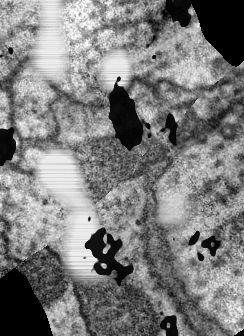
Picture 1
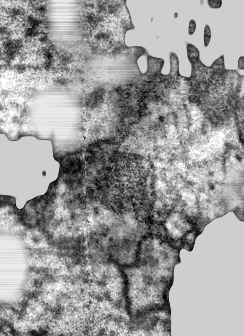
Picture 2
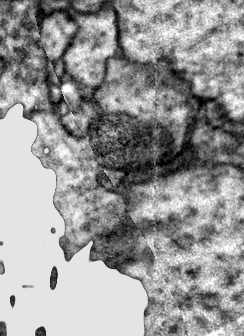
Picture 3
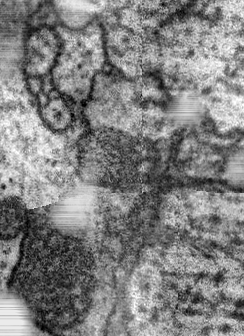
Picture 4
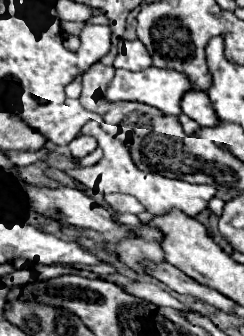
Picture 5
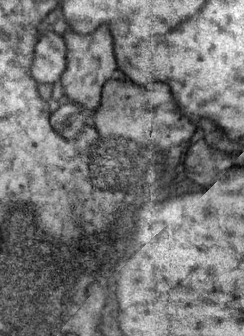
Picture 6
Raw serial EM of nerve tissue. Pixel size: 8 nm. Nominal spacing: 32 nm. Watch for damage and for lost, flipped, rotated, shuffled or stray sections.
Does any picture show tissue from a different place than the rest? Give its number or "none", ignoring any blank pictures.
5

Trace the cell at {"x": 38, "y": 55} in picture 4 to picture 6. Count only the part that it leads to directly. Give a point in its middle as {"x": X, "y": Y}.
{"x": 48, "y": 65}

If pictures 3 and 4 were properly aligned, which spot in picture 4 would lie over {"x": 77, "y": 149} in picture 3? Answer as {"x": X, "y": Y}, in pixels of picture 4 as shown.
{"x": 55, "y": 142}

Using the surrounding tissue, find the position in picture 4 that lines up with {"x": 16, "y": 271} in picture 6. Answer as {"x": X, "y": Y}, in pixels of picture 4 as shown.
{"x": 43, "y": 255}

